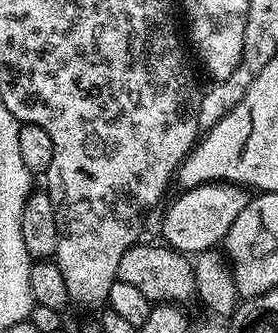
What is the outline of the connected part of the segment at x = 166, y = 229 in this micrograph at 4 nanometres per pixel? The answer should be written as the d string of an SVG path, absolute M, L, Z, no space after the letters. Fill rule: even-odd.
M224 181L204 183L180 192L182 195L170 205L161 219L161 235L166 244L186 256L196 256L199 251L211 251L224 244L235 217L247 209L251 198L246 188Z

